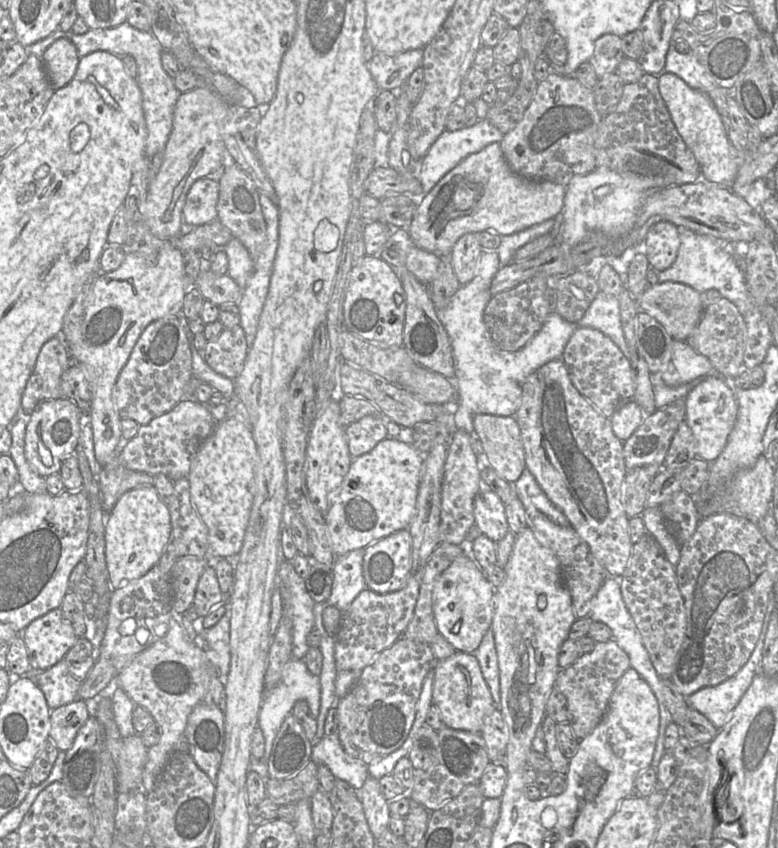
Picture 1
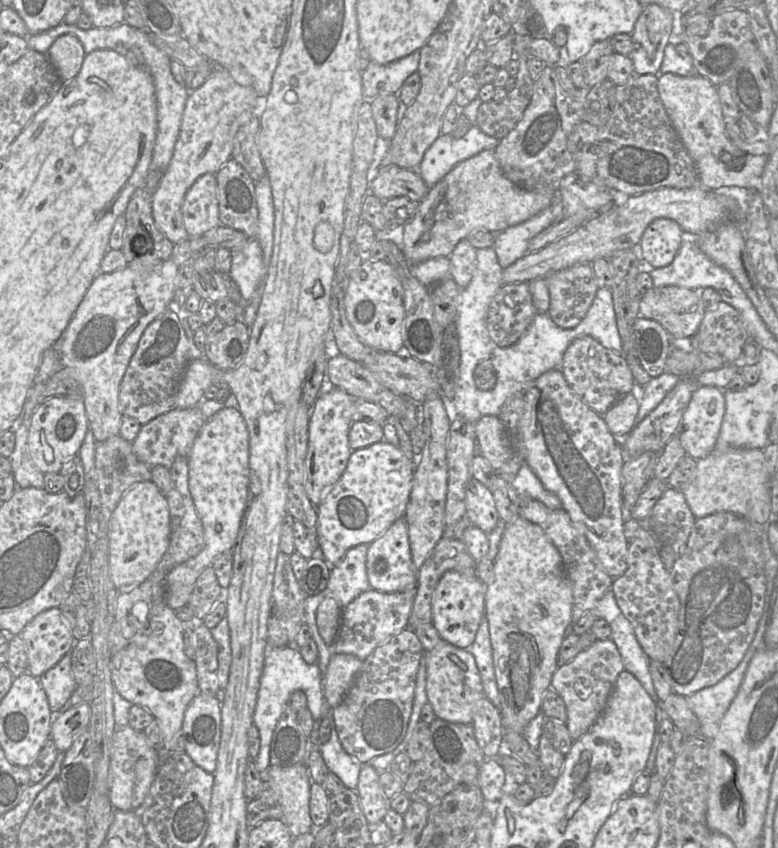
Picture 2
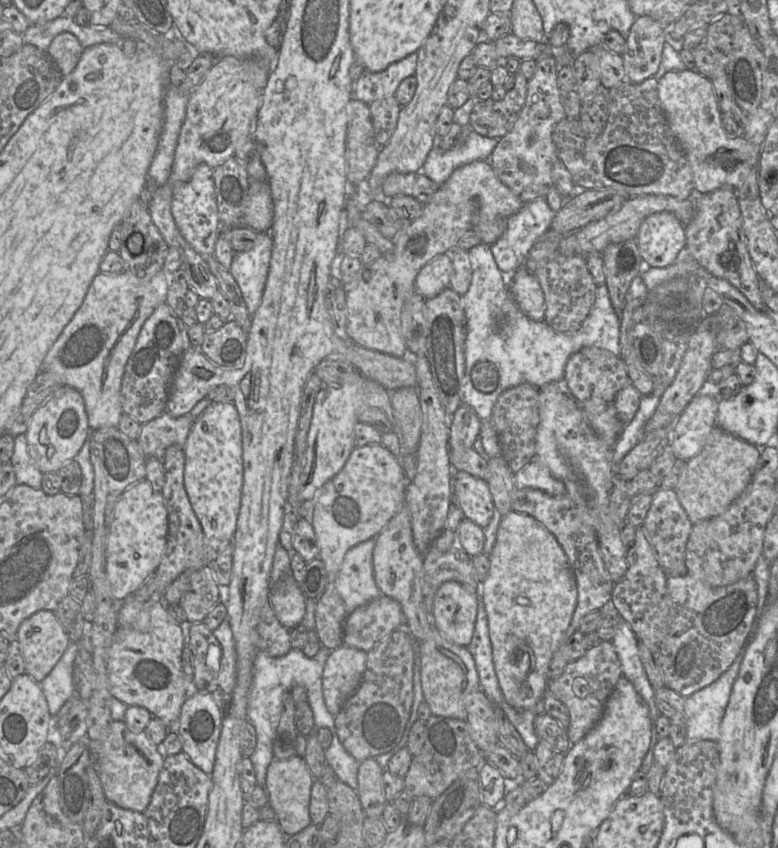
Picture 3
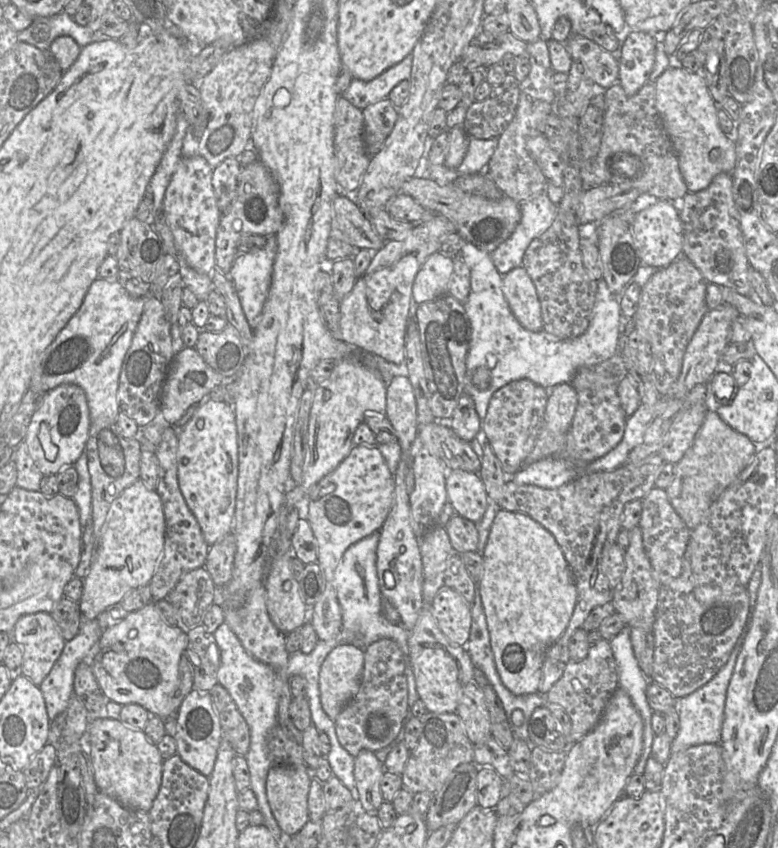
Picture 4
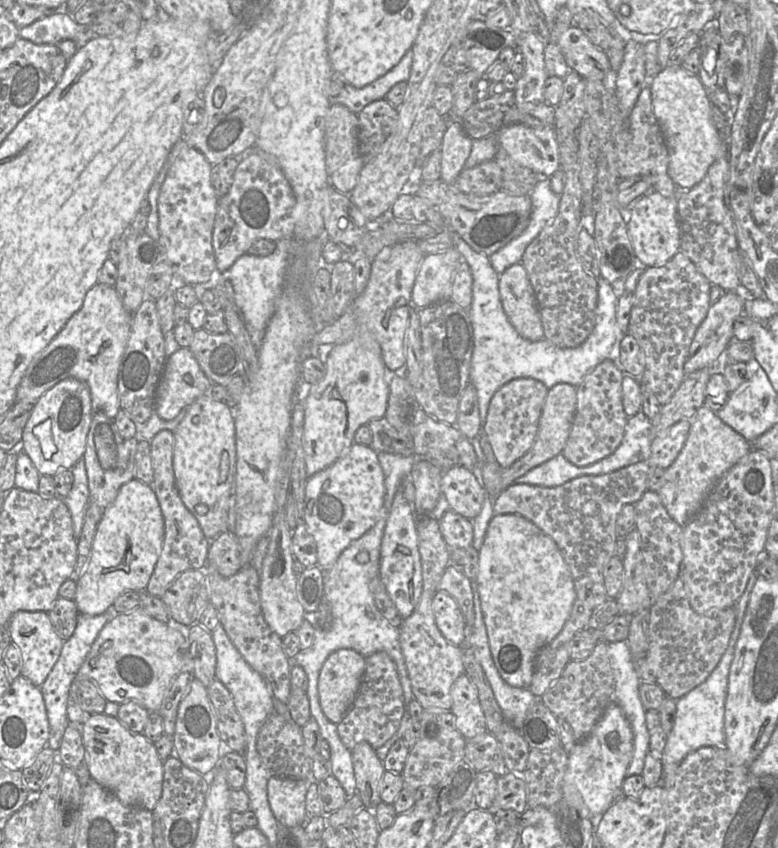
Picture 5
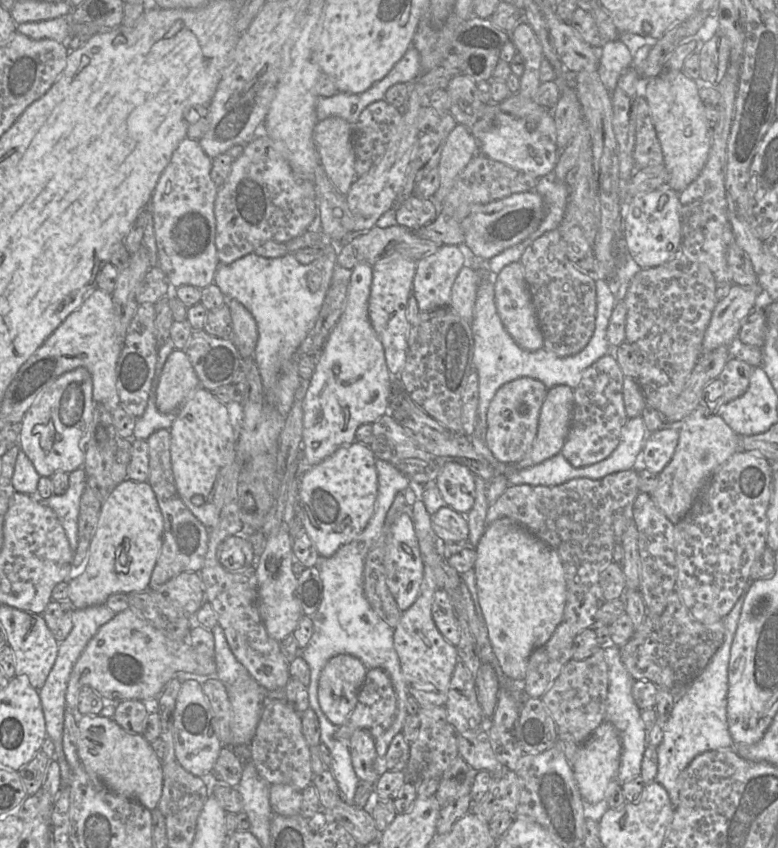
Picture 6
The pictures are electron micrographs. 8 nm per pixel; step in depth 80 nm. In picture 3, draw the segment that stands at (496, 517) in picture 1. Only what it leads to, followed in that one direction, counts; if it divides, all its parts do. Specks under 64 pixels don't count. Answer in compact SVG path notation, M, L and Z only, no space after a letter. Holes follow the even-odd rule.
M453 470L453 502L462 510L464 517L486 527L495 510L489 486L484 479L465 471Z

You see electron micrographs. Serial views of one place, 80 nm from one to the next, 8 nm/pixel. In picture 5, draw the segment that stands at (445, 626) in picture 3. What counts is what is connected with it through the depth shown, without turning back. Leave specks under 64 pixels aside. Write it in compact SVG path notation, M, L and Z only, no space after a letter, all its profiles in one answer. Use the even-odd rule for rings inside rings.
M438 590L432 600L436 625L450 643L459 646L466 638L466 621L456 600L447 592Z

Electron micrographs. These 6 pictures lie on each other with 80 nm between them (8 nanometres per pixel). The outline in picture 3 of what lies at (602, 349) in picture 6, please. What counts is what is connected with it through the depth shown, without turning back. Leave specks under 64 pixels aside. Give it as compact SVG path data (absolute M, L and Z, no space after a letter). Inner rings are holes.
M481 243L468 250L472 268L472 280L467 292L461 296L462 306L467 319L467 338L465 344L465 375L461 381L461 403L472 406L479 418L491 419L493 408L499 395L511 387L528 383L536 388L542 388L550 383L563 383L565 365L569 357L584 347L597 347L619 356L619 318L611 304L607 286L597 285L595 300L591 310L580 328L573 332L558 332L549 326L544 320L534 321L528 318L518 307L511 296L508 287L507 276L498 268L491 252L491 246ZM480 361L490 361L499 374L496 388L483 393L477 390L471 379L473 367Z

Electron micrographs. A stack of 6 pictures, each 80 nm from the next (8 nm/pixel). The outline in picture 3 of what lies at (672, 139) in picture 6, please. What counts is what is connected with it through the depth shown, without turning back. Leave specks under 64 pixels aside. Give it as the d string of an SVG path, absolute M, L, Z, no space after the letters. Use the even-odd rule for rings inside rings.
M696 70L669 71L658 80L657 90L668 125L690 164L694 191L706 193L720 187L739 187L751 169L757 167L762 145L753 144L743 136L728 136L722 126L721 111L711 81Z

